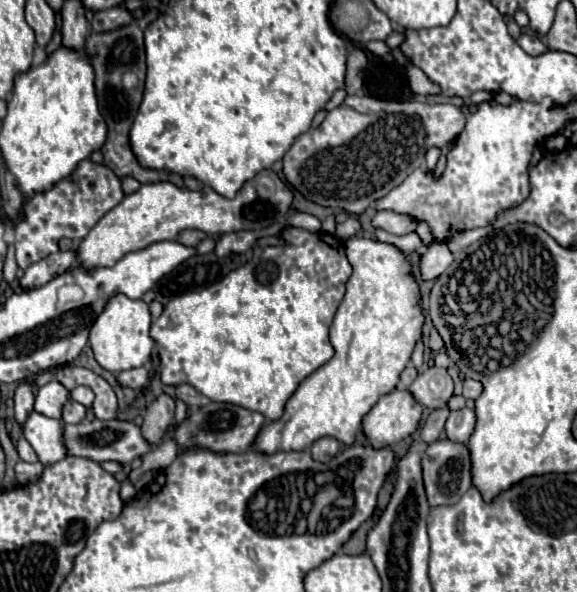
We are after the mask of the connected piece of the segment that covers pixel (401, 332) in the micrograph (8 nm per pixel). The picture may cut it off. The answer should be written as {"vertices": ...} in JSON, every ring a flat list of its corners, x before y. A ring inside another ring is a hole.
{"vertices":[[350,237,346,241,346,255,354,267,354,273,346,283,344,301,340,303,330,327,330,343,336,353,326,365,316,369,298,385,294,395,286,401,286,409,280,419,266,423,260,429,252,443,252,449,258,453,300,451,322,437,334,437,342,445,352,445,362,427,362,417,376,405,382,395,388,395,392,389,396,389,400,373,410,361,414,343,422,335,424,315,418,305,418,287,410,275,410,263,406,261,404,253,388,243]]}

